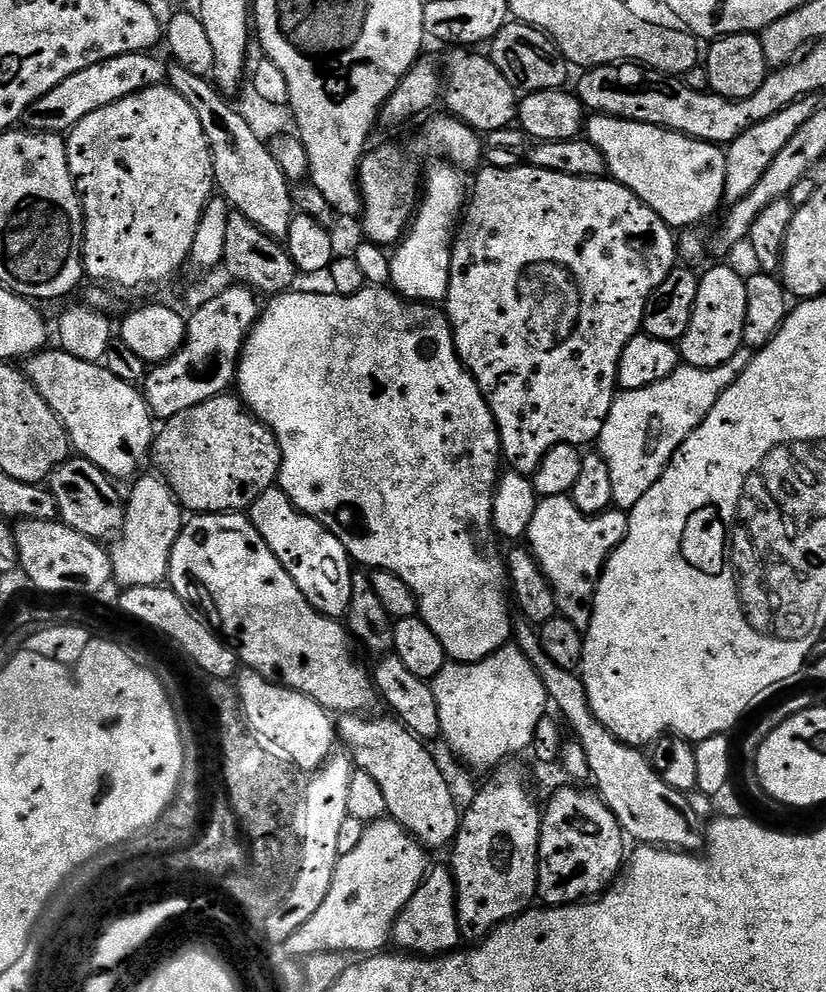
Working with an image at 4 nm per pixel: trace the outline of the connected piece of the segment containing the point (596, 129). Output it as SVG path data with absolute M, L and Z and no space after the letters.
M603 114L587 117L586 138L602 150L611 179L625 184L673 230L700 226L696 224L710 219L720 204L725 203L726 158L721 145L695 140L693 136L659 128L657 124L643 124Z

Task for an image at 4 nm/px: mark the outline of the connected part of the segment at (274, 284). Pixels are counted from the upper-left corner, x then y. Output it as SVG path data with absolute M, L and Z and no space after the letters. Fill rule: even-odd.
M230 211L230 222L226 222L226 254L223 267L233 276L233 281L247 286L257 293L279 294L287 292L298 277L298 269L287 247L281 241L267 236L250 218L241 212Z

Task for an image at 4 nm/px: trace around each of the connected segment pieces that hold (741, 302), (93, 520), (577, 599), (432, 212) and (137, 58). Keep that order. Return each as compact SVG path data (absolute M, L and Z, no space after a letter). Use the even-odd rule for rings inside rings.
M720 264L700 276L698 298L694 302L694 314L686 334L678 342L680 359L695 368L717 368L740 348L745 347L746 326L746 279L732 268Z
M83 458L65 460L52 471L50 477L50 490L58 502L59 519L78 530L78 534L86 534L93 538L104 538L100 536L108 535L111 537L119 533L124 525L126 504L123 499L116 500L115 486L117 487L102 469Z
M571 495L545 496L534 510L534 518L528 527L527 547L538 562L538 566L550 582L556 595L556 607L559 615L565 616L582 634L587 632L592 621L594 598L598 590L600 575L604 573L606 562L611 558L613 550L621 544L628 533L628 512L615 506L607 512L599 512L596 516L587 516L574 506Z
M440 166L427 173L422 184L422 199L404 237L391 253L391 287L405 300L433 306L447 301L452 277L452 246L466 211L463 171L452 166ZM440 300L440 301L439 301Z
M151 51L118 54L118 58L106 58L102 62L94 62L94 66L86 66L86 70L78 70L78 74L70 74L66 82L58 82L54 90L50 90L38 102L34 102L22 121L29 132L55 132L67 134L72 131L86 114L94 114L94 110L102 110L102 106L110 106L114 102L122 102L122 98L130 98L130 94L138 94L143 88L155 88L166 80L166 64L152 57Z

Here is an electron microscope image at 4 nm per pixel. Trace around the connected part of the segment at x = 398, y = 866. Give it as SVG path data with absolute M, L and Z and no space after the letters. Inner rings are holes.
M385 818L367 825L362 842L337 862L326 902L318 906L314 918L302 930L286 938L283 951L292 958L307 958L323 952L376 954L387 949L384 947L389 947L398 914L410 902L430 867L424 855L424 845L398 821Z

